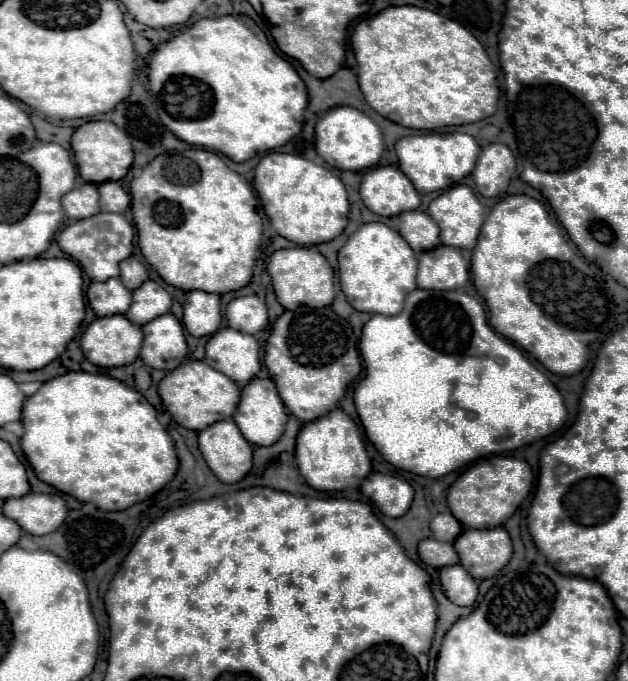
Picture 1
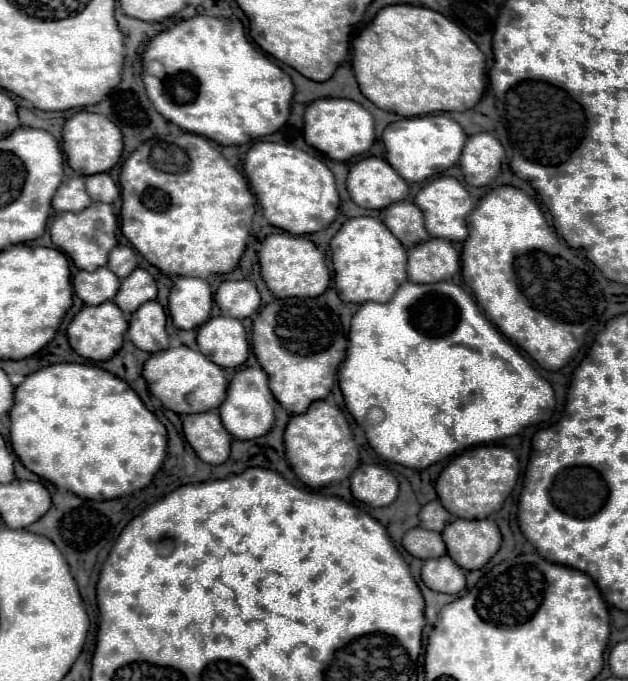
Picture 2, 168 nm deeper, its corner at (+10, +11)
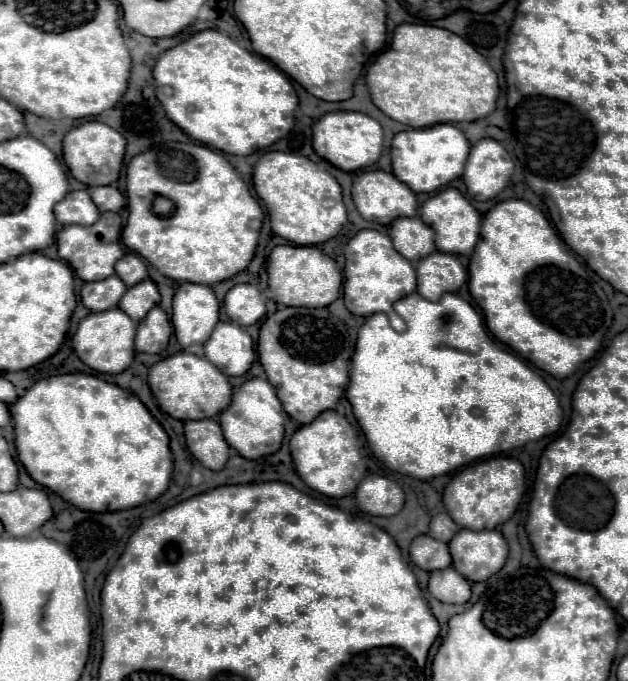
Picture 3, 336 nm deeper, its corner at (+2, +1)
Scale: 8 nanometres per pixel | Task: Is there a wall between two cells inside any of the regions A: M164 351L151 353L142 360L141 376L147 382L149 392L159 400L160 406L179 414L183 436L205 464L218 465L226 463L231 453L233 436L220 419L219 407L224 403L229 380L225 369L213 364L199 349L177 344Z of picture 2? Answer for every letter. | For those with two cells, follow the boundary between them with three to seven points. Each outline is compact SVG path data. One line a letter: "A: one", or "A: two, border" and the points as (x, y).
A: two, border (217, 410), (214, 408), (199, 413), (180, 415)

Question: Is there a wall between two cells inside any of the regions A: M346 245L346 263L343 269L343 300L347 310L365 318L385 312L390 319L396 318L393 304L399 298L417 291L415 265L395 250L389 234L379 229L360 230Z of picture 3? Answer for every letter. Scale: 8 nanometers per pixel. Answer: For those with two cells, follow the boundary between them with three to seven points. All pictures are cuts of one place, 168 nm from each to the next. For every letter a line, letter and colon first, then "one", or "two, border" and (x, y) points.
A: one

